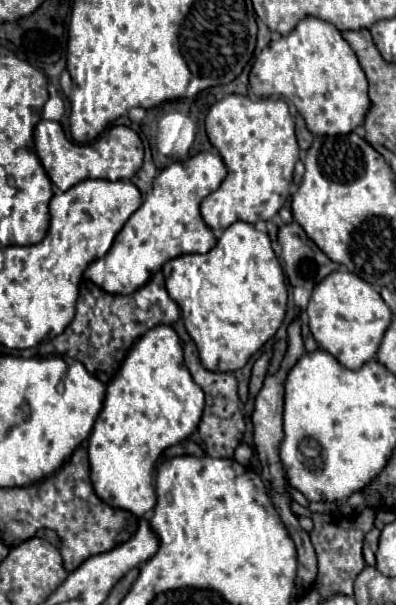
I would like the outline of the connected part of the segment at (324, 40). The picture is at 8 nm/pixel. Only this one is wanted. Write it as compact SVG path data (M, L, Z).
M311 16L301 20L291 34L263 48L251 68L249 86L257 96L289 98L305 118L309 132L321 136L353 132L357 126L363 126L371 108L365 72L355 52L333 24Z

